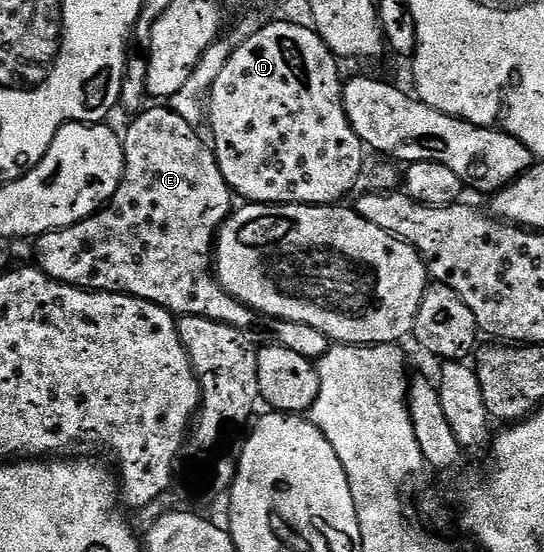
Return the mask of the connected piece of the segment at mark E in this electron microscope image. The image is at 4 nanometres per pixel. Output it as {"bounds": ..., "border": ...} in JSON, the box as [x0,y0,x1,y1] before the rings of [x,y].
{"bounds":[34,104,260,332],"border":[[[154,104],[149,108],[143,109],[140,114],[142,123],[139,126],[130,126],[124,130],[122,138],[122,147],[124,148],[124,172],[120,184],[116,188],[116,192],[110,198],[102,209],[98,210],[92,216],[88,216],[84,220],[80,220],[76,224],[72,224],[63,230],[53,230],[47,234],[39,234],[34,246],[34,258],[38,269],[43,270],[50,278],[54,278],[63,286],[79,286],[82,290],[97,290],[104,294],[127,294],[133,298],[139,298],[145,302],[156,304],[160,308],[169,310],[175,316],[200,316],[208,320],[216,320],[220,324],[228,324],[232,328],[243,332],[251,332],[258,326],[260,321],[259,315],[250,307],[245,306],[240,300],[236,300],[226,290],[222,289],[218,279],[212,269],[212,251],[214,243],[218,237],[218,229],[226,222],[232,213],[232,205],[230,206],[230,198],[232,199],[232,191],[230,185],[224,180],[224,176],[218,167],[218,161],[214,155],[213,149],[209,145],[202,143],[202,138],[197,134],[198,130],[189,124],[184,117],[178,115],[176,111],[170,109],[166,104]]]}

